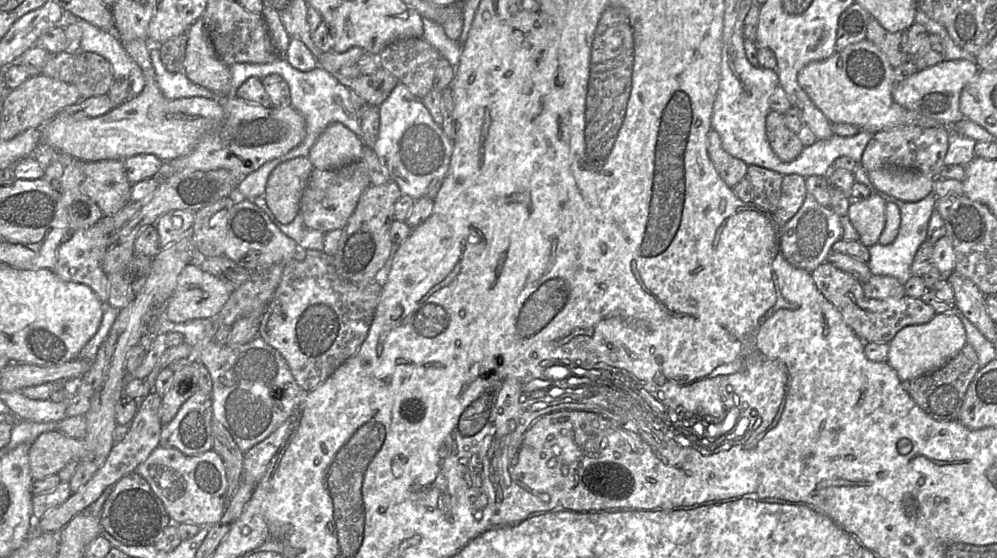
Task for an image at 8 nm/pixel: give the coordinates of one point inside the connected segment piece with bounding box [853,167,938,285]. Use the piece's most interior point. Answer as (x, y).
(895, 259)

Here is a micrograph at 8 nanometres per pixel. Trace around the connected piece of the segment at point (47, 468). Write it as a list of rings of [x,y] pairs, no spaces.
[[[58,431],[42,433],[30,446],[29,466],[33,480],[58,474],[70,461],[93,460],[94,454],[83,440]]]

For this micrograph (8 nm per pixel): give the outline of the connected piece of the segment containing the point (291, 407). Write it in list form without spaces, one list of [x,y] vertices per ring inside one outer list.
[[[161,315],[155,320],[152,330],[164,334],[178,332],[184,336],[184,342],[192,347],[192,357],[205,366],[211,375],[213,382],[211,392],[212,417],[227,429],[243,454],[266,439],[283,424],[307,394],[295,381],[288,364],[281,354],[258,335],[252,341],[239,347],[219,346],[214,341],[214,335],[218,330],[216,318],[194,319],[185,323],[174,323],[169,321],[165,315]]]

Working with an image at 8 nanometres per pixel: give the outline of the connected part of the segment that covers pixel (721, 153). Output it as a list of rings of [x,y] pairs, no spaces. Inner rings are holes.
[[[713,129],[708,132],[708,153],[720,177],[729,187],[734,188],[747,177],[749,165],[731,156],[723,148],[720,135]]]

